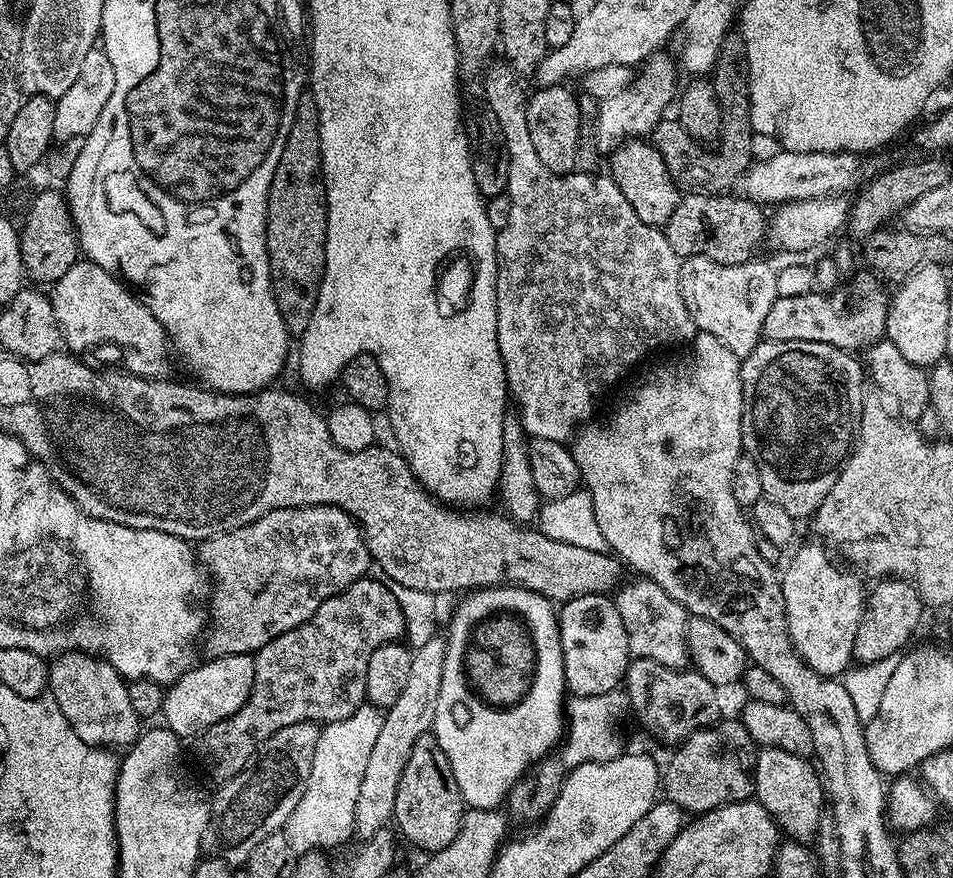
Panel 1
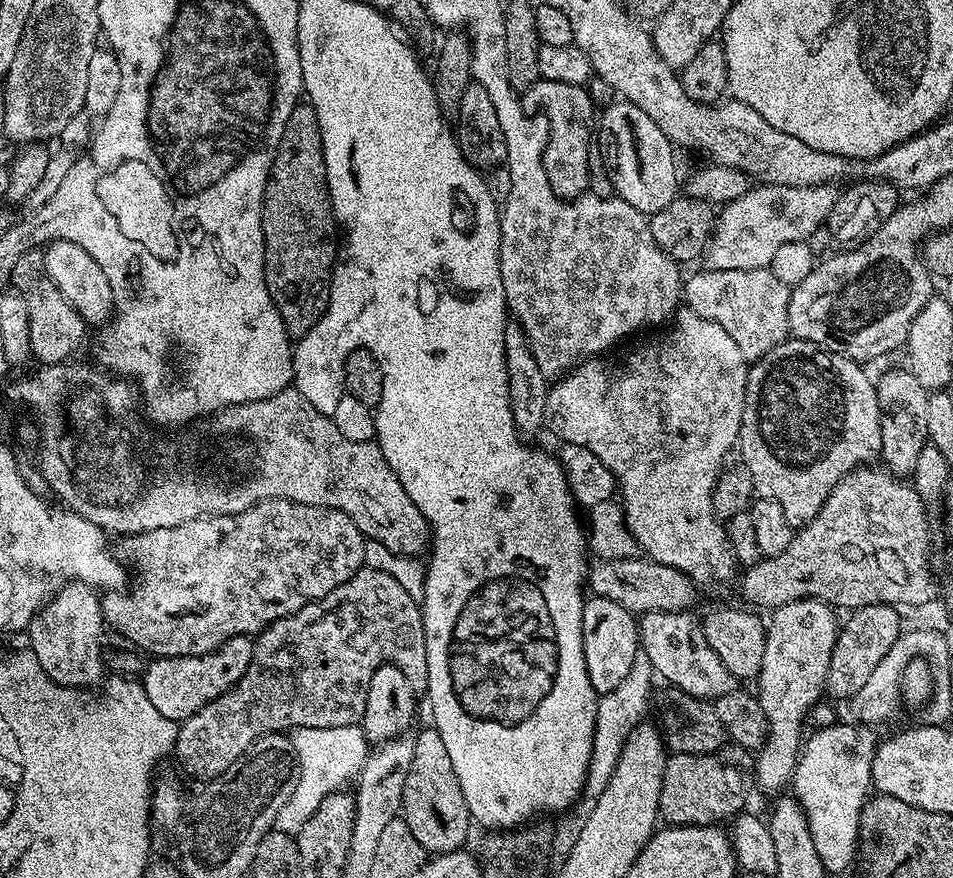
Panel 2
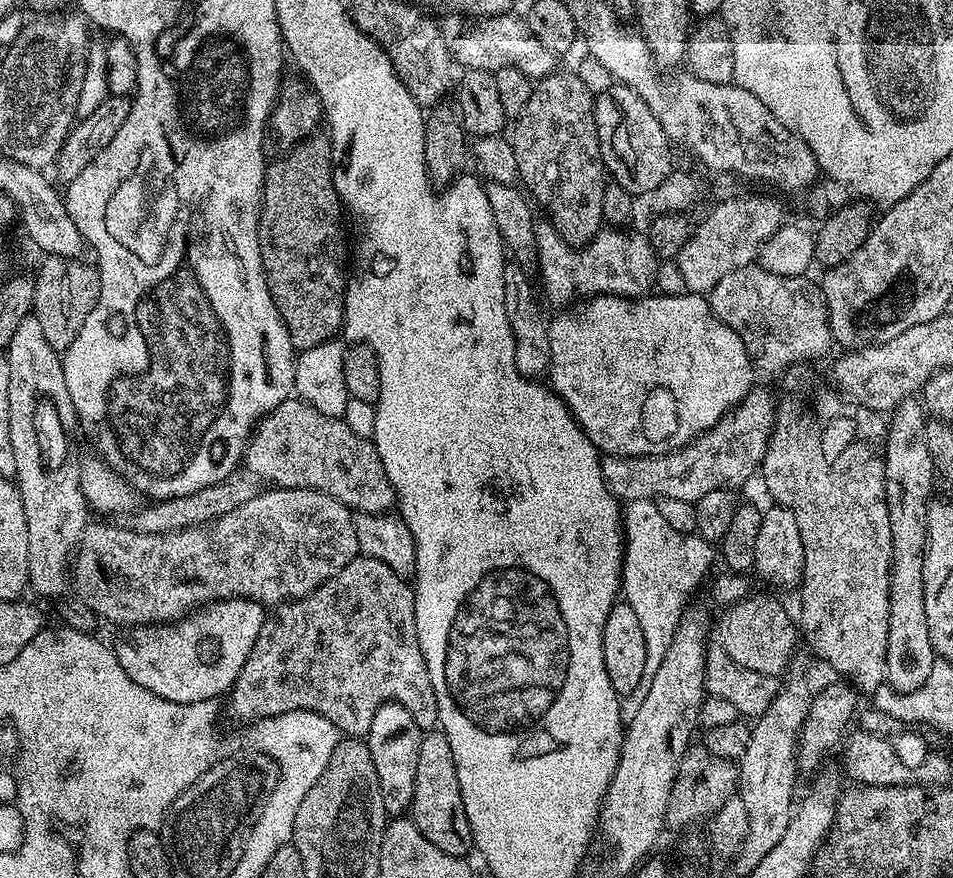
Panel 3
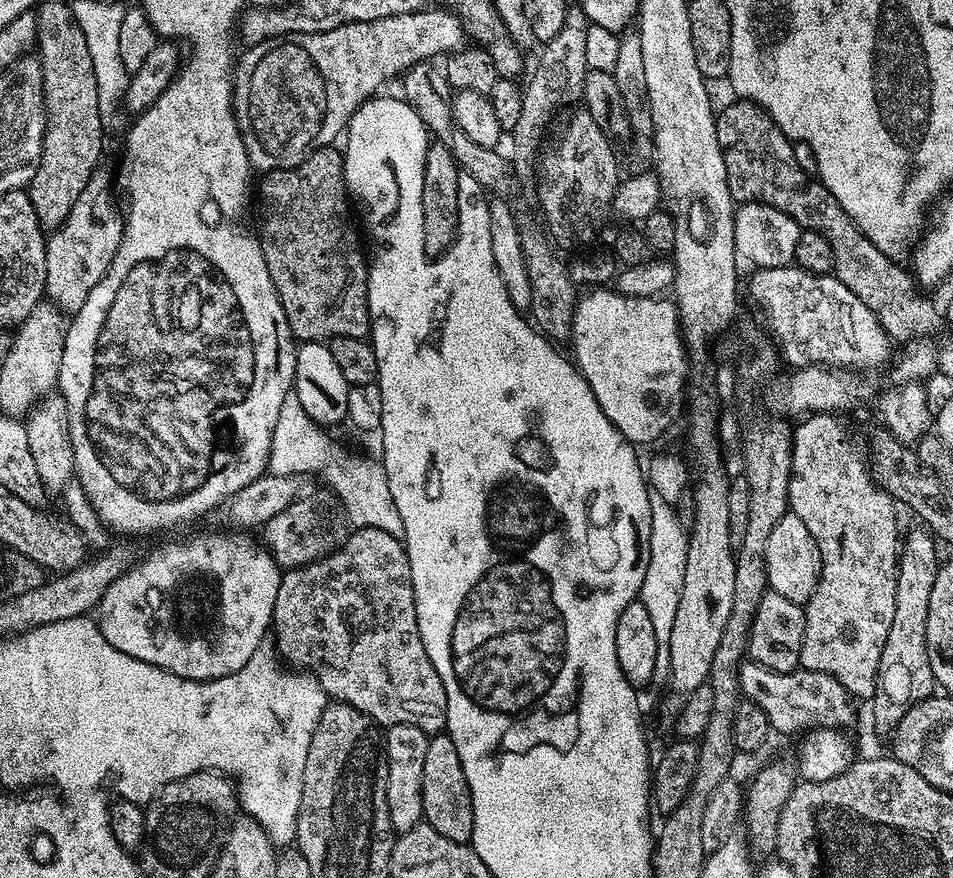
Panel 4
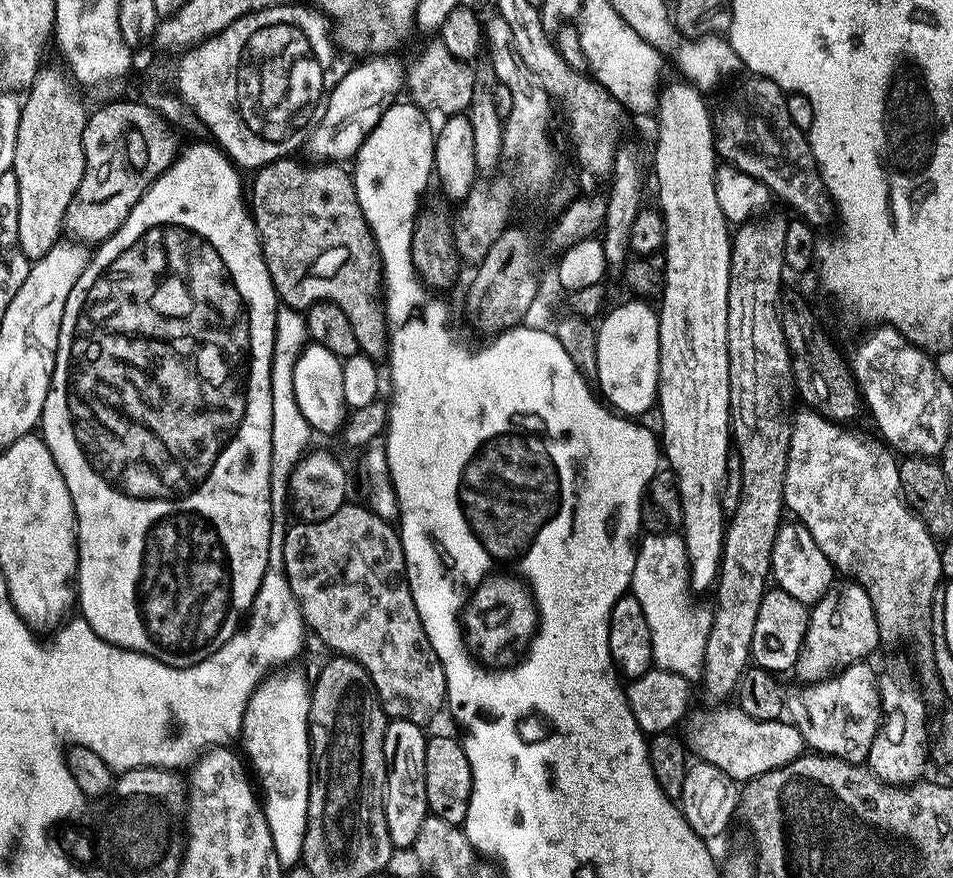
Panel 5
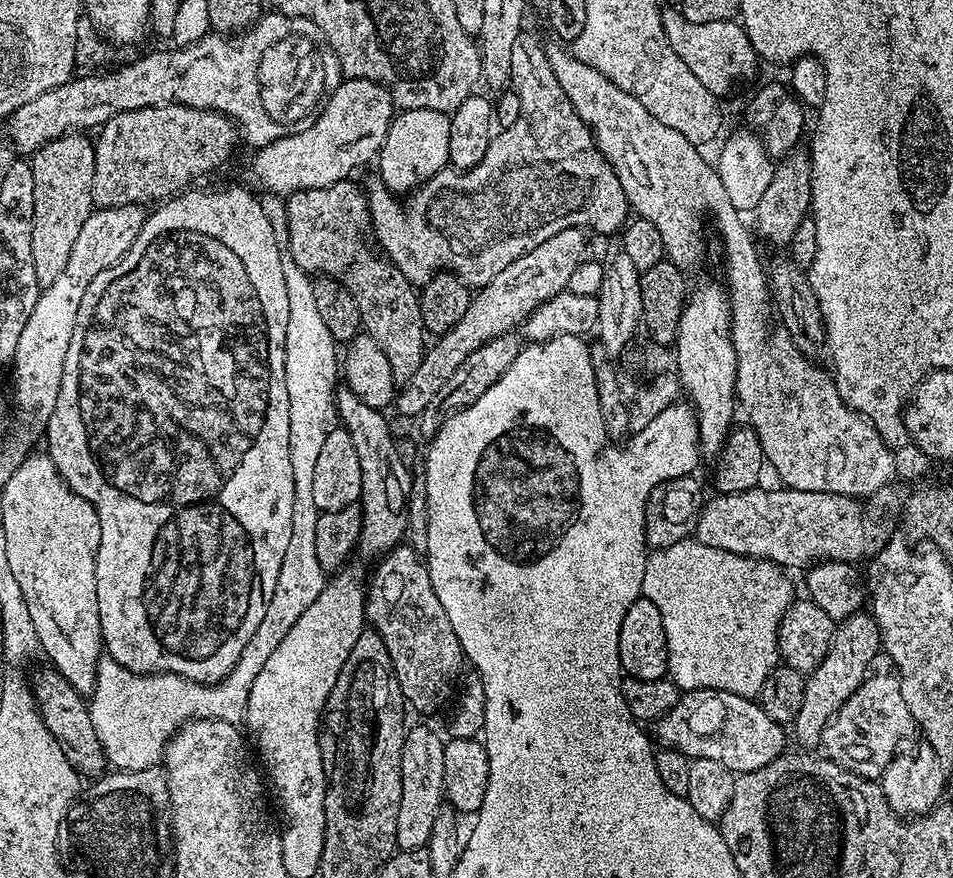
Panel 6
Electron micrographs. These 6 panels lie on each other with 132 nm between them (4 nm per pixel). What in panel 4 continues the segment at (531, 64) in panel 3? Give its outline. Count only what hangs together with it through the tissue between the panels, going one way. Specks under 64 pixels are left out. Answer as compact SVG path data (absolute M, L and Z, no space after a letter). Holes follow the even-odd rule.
M420 9L406 14L390 15L370 22L344 23L334 30L322 32L291 33L288 38L292 46L301 46L323 77L326 90L326 106L315 145L308 141L311 151L315 147L329 147L347 129L353 113L371 99L382 84L407 72L415 64L435 59L440 54L461 51L466 40L466 26L455 11Z

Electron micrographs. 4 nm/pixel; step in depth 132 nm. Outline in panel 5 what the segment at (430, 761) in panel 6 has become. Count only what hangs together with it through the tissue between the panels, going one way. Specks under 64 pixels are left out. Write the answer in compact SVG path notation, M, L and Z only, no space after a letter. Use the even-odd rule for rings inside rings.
M399 718L389 719L384 735L384 751L388 753L388 790L384 801L386 822L393 849L411 849L418 838L422 822L430 815L426 790L426 750L429 737L419 724Z

